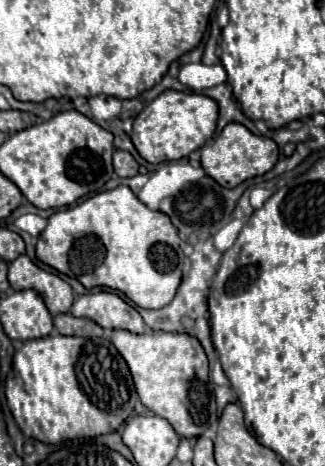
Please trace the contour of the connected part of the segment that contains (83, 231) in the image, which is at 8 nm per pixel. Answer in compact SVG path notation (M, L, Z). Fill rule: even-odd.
M116 186L114 190L94 194L76 206L56 210L48 218L44 232L38 236L36 258L70 278L78 278L88 290L106 288L124 292L134 304L142 308L160 308L174 298L186 260L178 230L172 226L170 218L164 212L144 206L128 186Z

